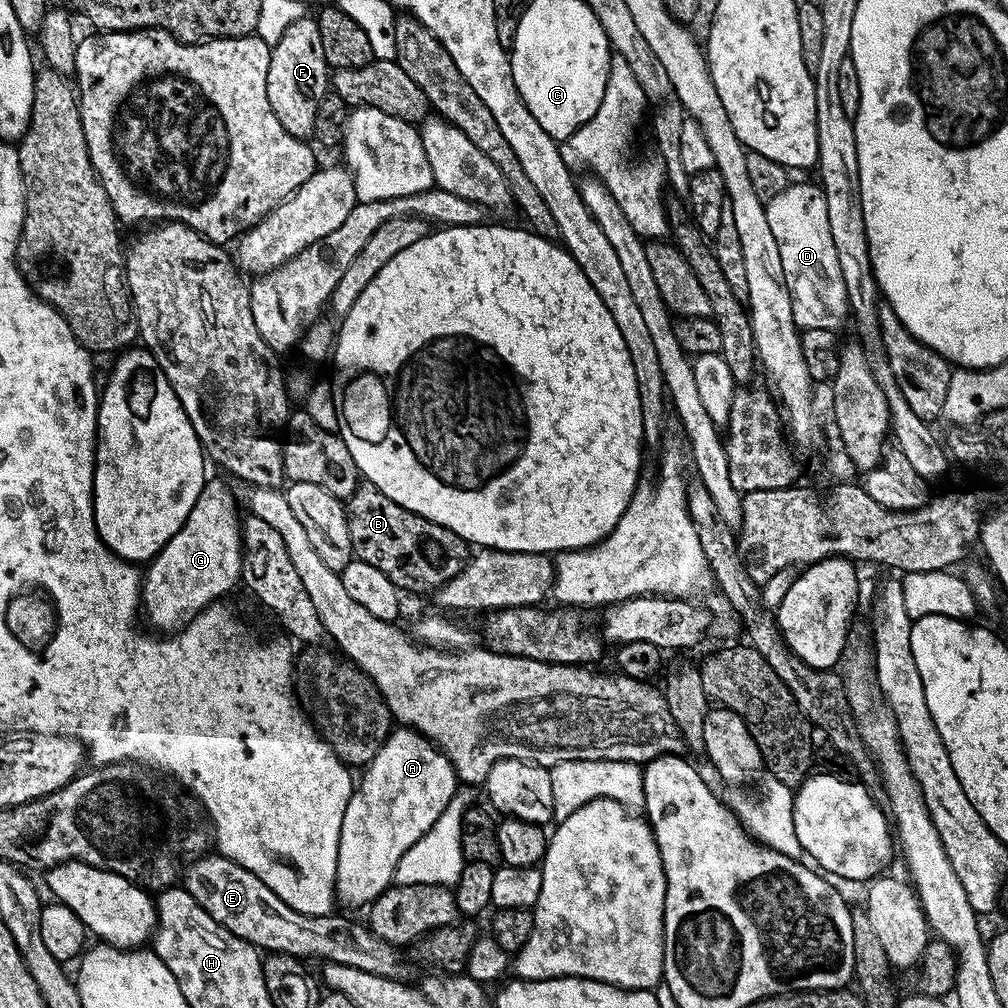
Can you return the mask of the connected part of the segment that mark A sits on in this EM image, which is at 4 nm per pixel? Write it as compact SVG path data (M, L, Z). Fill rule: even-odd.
M403 726L392 730L384 744L374 754L374 758L369 761L363 769L364 777L359 777L358 783L353 787L352 797L346 806L346 814L342 814L342 834L338 844L338 870L336 871L336 894L339 903L344 904L364 904L363 906L371 905L373 900L377 900L383 892L395 881L396 867L402 858L402 854L406 854L406 850L410 850L410 846L414 846L414 842L418 842L424 837L429 830L434 826L434 822L438 822L438 818L442 814L442 810L452 801L453 796L458 791L458 777L454 766L448 760L448 755L441 752L432 741L427 740L420 732L415 732L413 728L405 728Z

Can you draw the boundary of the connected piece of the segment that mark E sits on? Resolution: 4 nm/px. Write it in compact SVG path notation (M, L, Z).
M205 854L195 857L183 869L182 887L196 899L198 906L218 922L226 926L230 934L250 942L254 947L271 954L281 952L287 956L321 956L321 961L341 963L343 966L357 967L369 974L382 978L407 981L408 964L397 945L386 942L374 934L367 923L347 920L344 916L307 916L295 912L262 878L250 870L238 866L230 858L219 854Z

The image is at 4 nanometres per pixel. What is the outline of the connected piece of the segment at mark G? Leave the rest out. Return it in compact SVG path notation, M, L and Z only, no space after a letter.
M205 479L202 494L198 494L182 530L147 565L142 580L143 615L148 615L157 633L181 631L200 611L241 583L243 561L242 512L236 509L236 500L222 481Z

